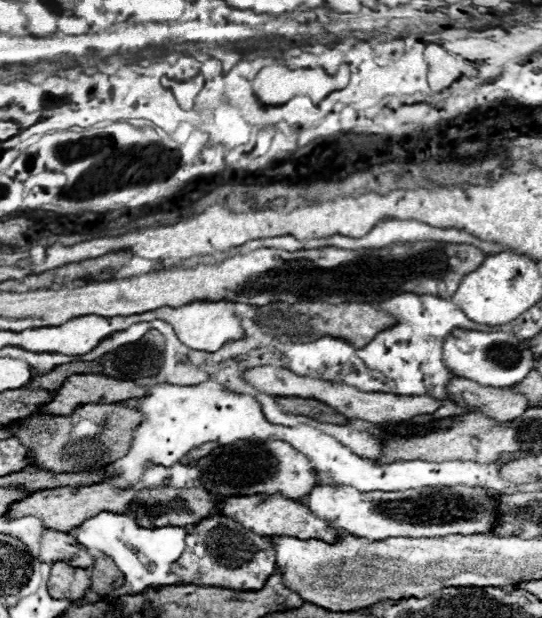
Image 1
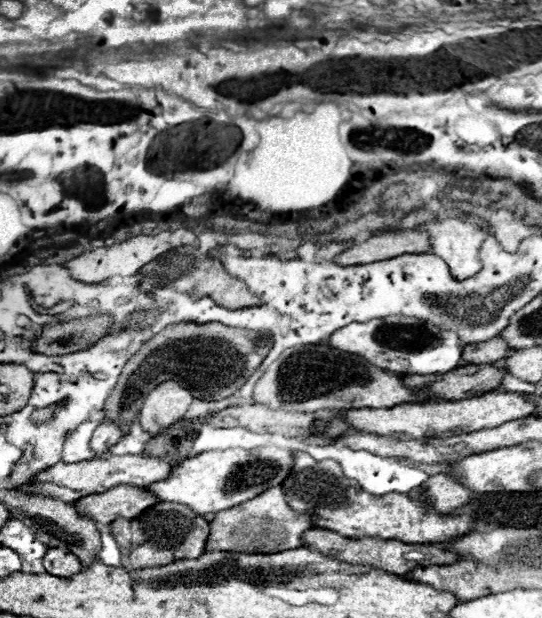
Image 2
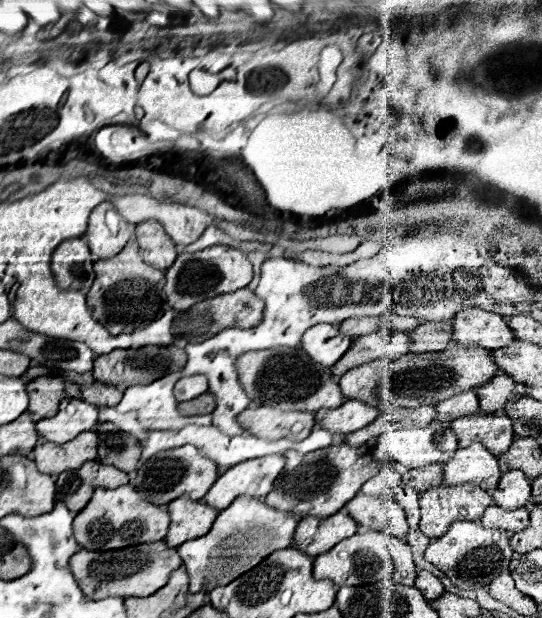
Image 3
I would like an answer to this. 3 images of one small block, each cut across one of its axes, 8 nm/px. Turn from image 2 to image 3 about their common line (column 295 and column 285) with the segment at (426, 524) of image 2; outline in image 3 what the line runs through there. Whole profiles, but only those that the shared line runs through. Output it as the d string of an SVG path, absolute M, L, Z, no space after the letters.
M346 442L340 444L332 444L328 448L310 452L310 454L300 454L294 450L288 450L286 456L286 466L278 478L278 482L274 484L272 492L266 496L266 504L268 506L286 506L284 502L292 502L292 504L300 504L300 502L312 502L312 508L308 512L302 512L302 516L318 516L318 518L328 518L332 514L336 514L340 508L344 508L344 504L348 500L352 500L356 496L356 492L360 490L360 486L364 482L368 482L370 478L374 478L376 474L380 474L380 470L384 466L396 466L396 462L378 462L372 458L372 444L364 444L364 446L350 446Z

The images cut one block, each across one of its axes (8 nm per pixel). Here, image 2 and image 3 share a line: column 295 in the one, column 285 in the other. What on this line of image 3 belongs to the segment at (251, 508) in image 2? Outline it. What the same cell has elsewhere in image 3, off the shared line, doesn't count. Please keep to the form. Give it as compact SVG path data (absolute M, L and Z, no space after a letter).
M236 498L226 510L218 514L212 530L206 536L188 540L178 546L190 576L190 592L210 592L218 586L226 586L240 574L260 564L272 552L290 548L294 542L296 524L298 520L290 512L266 506L262 498Z

